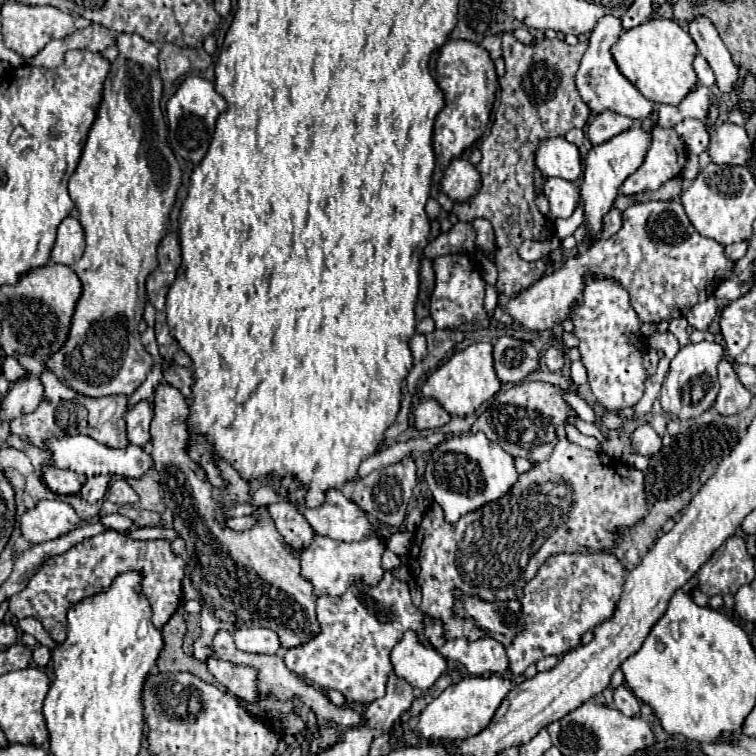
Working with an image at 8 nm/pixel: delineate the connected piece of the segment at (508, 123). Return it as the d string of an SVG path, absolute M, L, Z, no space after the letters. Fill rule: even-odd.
M502 34L506 74L500 78L500 106L495 111L490 136L480 146L482 162L478 164L478 170L482 174L482 188L466 204L454 204L452 212L462 222L474 220L474 218L486 218L496 230L496 250L492 254L492 260L498 268L496 290L508 298L524 292L528 286L538 282L548 268L546 258L540 258L536 262L524 262L518 254L518 246L524 240L544 242L552 236L548 218L538 210L538 206L534 206L534 152L542 140L552 136L564 136L568 130L584 128L584 124L588 122L590 110L580 98L576 88L576 72L586 48L588 48L588 42L578 42L576 46L570 46L558 38L554 40L544 38L536 42L536 46L524 46L516 38L512 38L512 34Z

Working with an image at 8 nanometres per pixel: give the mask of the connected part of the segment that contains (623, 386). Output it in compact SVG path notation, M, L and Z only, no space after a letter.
M590 278L584 288L584 296L580 306L572 314L572 322L576 326L576 336L580 340L580 354L582 354L582 364L588 370L588 384L592 394L596 396L598 404L604 406L606 410L622 410L626 406L634 406L642 394L644 394L644 382L648 378L644 366L642 366L642 340L638 338L638 316L634 314L630 306L630 298L618 282L610 282L606 278Z

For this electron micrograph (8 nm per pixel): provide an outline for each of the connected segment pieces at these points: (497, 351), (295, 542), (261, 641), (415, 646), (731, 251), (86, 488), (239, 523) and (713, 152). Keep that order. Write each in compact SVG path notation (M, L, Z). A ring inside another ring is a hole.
M510 336L498 338L494 344L494 368L502 382L520 382L540 366L540 354L528 340Z
M294 500L268 504L266 510L270 512L270 516L276 524L276 530L282 534L282 538L286 540L288 546L292 546L294 550L304 550L306 546L310 546L316 532L306 522L306 518L298 512Z
M242 628L232 634L234 644L242 652L256 652L256 654L276 654L280 648L278 636L266 628Z
M408 630L402 642L394 646L390 662L398 678L404 678L410 686L420 690L428 690L446 672L446 658L434 648L424 648L412 630Z
M744 240L744 242L736 242L736 244L730 244L730 246L726 246L726 254L728 254L728 258L730 260L740 260L744 254L746 254L746 250L748 250L748 242Z
M90 476L90 478L84 482L84 486L82 486L82 490L80 490L80 496L82 496L86 502L94 504L94 502L98 502L98 500L104 498L106 488L108 488L108 482L110 482L108 476Z
M242 516L242 518L230 518L226 526L234 532L246 532L256 524L256 516Z
M724 122L710 134L708 154L714 164L746 164L750 140L742 126Z

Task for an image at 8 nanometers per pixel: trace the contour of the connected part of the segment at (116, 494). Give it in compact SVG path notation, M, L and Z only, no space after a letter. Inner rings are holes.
M120 478L116 482L112 482L110 492L108 492L108 500L122 506L122 504L136 504L138 502L138 494L132 490L132 486Z

